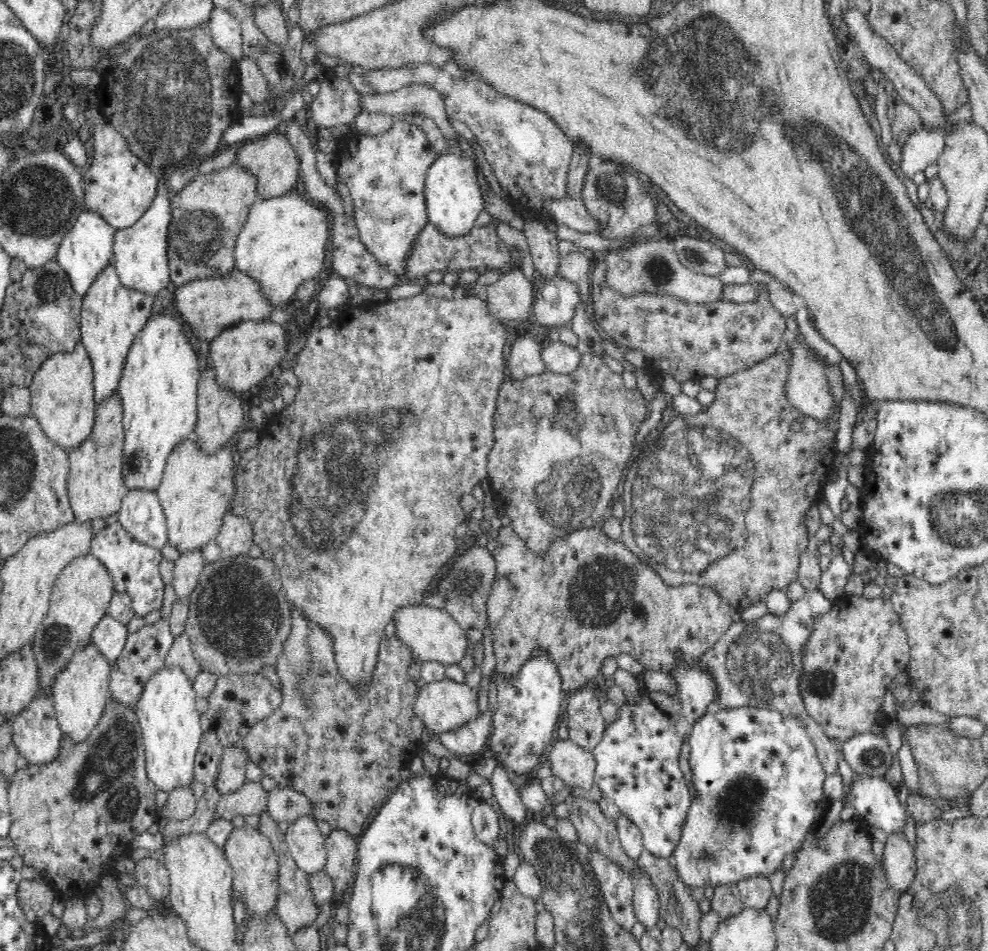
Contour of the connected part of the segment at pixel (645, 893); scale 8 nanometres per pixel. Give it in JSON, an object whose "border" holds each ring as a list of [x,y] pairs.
{"border":[[[638,867],[632,872],[632,883],[634,884],[633,908],[635,918],[644,925],[647,930],[652,930],[660,918],[659,897],[650,876]]]}

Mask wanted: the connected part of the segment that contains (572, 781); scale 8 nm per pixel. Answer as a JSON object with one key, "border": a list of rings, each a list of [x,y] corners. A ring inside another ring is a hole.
{"border":[[[558,739],[549,747],[550,754],[545,759],[551,762],[552,774],[560,777],[568,787],[577,786],[588,791],[595,782],[596,759],[593,751],[588,751],[570,739]]]}

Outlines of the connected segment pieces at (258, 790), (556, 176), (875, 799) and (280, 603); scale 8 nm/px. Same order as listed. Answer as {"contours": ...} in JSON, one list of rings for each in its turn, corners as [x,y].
{"contours":[[[[246,780],[235,791],[220,795],[213,819],[231,821],[234,816],[259,815],[266,810],[268,796],[260,782]]],[[[429,65],[366,69],[362,77],[379,93],[389,93],[416,83],[440,91],[447,116],[465,122],[476,136],[498,184],[512,198],[508,204],[542,208],[549,200],[560,200],[571,194],[567,178],[575,143],[544,111],[500,93],[491,83],[480,78],[459,78]]],[[[853,774],[848,790],[844,790],[844,806],[854,806],[856,812],[887,835],[906,830],[908,812],[902,806],[899,791],[881,776]]],[[[244,554],[206,562],[196,588],[187,600],[189,615],[185,632],[190,637],[192,652],[203,671],[212,672],[216,676],[256,674],[261,673],[264,666],[274,667],[278,662],[276,656],[282,650],[282,642],[290,636],[291,607],[283,590],[279,569],[270,559],[263,556],[253,558]]]]}

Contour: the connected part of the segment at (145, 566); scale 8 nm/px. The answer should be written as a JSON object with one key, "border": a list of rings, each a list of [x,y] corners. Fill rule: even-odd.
{"border":[[[114,522],[114,524],[108,524],[102,528],[93,537],[91,553],[107,566],[115,586],[115,592],[127,594],[132,599],[136,616],[145,617],[148,612],[161,608],[165,584],[158,571],[158,564],[162,560],[160,549],[135,540],[120,522]]]}

